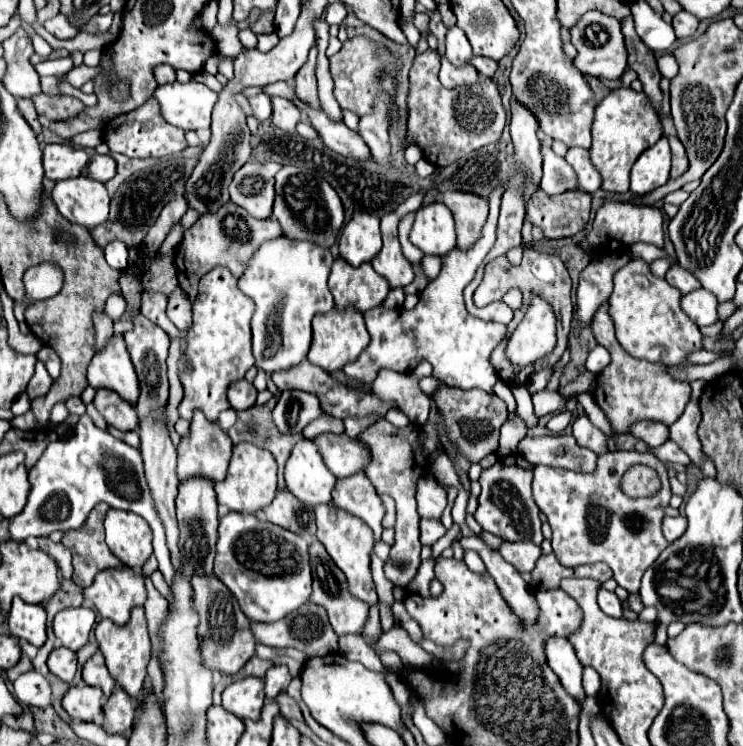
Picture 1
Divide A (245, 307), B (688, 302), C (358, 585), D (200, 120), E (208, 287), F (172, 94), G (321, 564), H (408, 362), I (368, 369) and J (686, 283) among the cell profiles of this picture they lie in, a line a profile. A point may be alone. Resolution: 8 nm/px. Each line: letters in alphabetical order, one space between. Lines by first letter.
A E
B
C
D F
G
H I
J

